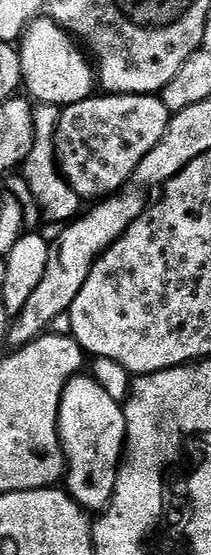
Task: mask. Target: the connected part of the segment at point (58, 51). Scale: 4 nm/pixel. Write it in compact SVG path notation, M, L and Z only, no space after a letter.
M37 17L24 32L18 50L22 61L23 86L26 91L28 87L27 94L37 104L52 103L63 109L71 103L92 98L98 80L89 56L82 50L81 44L51 17Z

